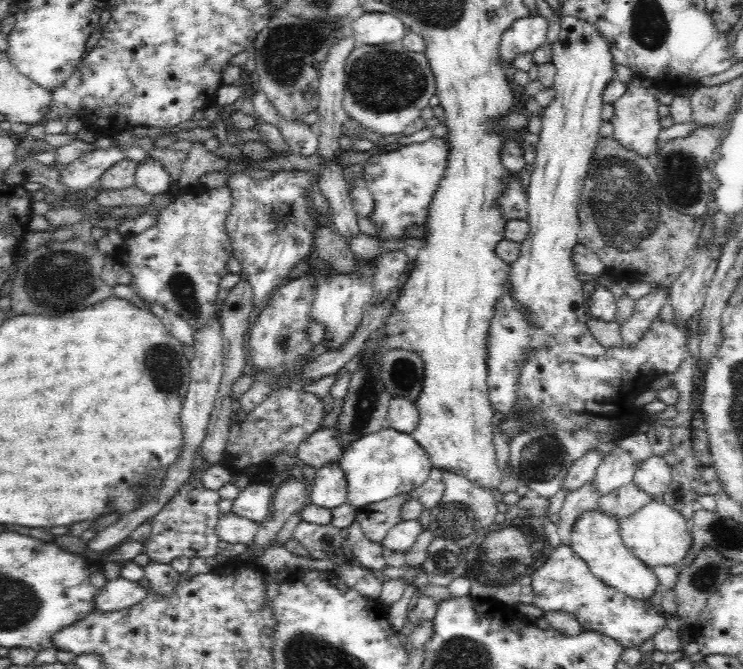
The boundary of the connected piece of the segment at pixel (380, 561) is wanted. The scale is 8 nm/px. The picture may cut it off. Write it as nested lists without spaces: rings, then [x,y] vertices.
[[[354,520],[348,528],[348,536],[345,541],[345,550],[353,558],[353,561],[380,574],[382,567],[386,565],[383,546],[379,541],[370,540],[363,534],[362,526]]]

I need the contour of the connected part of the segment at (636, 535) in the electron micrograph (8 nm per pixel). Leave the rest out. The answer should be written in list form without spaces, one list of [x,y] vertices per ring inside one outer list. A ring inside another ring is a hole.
[[[655,499],[631,516],[619,520],[620,535],[628,550],[637,556],[648,568],[656,566],[679,567],[693,548],[690,522],[684,520],[678,510],[667,506],[661,499]]]

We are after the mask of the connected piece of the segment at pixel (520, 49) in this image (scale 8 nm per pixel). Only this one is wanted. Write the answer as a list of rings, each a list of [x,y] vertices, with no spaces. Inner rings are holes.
[[[544,16],[520,18],[502,34],[499,47],[502,61],[512,62],[516,55],[532,53],[545,44],[550,24]]]

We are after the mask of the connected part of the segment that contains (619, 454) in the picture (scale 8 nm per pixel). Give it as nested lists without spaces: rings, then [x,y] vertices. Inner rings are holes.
[[[615,446],[603,456],[597,472],[593,478],[595,488],[602,494],[620,488],[622,484],[633,482],[635,460],[628,450]]]

